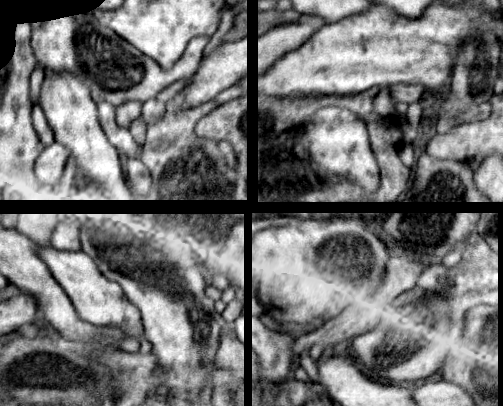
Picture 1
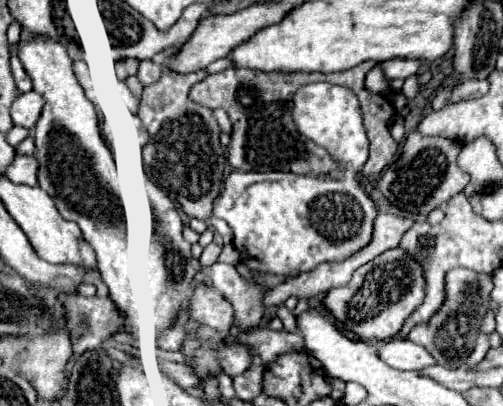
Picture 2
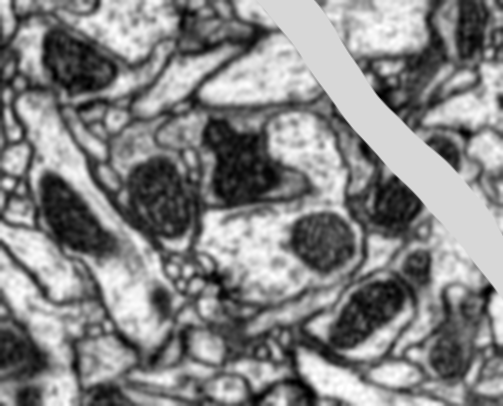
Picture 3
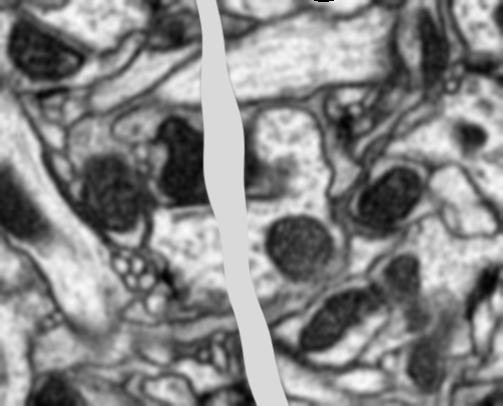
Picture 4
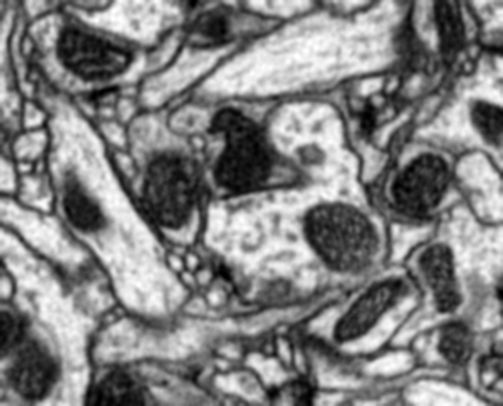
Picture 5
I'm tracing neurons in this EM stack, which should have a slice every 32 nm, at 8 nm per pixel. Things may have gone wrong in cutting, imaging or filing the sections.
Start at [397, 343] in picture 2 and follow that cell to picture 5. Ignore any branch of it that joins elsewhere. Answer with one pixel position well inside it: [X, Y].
[384, 365]

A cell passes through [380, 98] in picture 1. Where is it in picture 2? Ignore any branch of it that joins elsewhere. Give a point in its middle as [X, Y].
[376, 79]

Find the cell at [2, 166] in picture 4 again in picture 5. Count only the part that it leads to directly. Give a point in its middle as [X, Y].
[91, 202]

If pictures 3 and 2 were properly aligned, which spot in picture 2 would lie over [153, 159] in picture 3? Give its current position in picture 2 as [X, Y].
[183, 116]

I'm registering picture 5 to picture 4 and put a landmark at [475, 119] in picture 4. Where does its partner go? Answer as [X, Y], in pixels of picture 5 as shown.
[495, 101]

